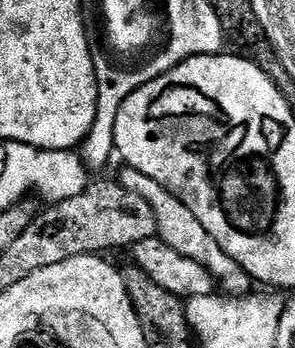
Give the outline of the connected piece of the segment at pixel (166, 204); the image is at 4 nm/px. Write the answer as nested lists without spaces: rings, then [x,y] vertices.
[[[125,165],[121,170],[118,175],[120,185],[135,195],[142,196],[142,199],[150,204],[157,218],[156,233],[163,242],[170,244],[170,248],[174,248],[174,252],[182,252],[182,256],[190,256],[190,260],[205,266],[218,279],[219,289],[225,295],[244,296],[253,289],[254,283],[245,270],[230,256],[226,256],[226,252],[222,252],[222,244],[218,244],[218,240],[214,240],[214,236],[210,236],[210,232],[202,228],[198,216],[194,216],[194,212],[190,212],[190,208],[186,208],[186,204],[182,204],[178,196],[171,194],[162,184],[158,184],[157,180],[150,180],[150,176],[142,176],[142,172],[134,168]]]

